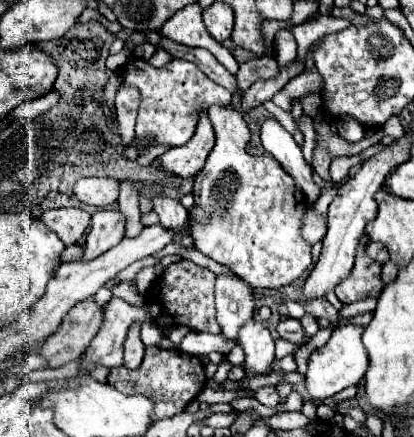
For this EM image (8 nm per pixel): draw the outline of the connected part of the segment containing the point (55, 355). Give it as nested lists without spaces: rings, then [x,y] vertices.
[[[93,299],[75,305],[63,319],[59,331],[55,331],[39,347],[37,355],[47,359],[49,369],[57,369],[67,365],[69,361],[79,359],[99,331],[101,319],[103,309]]]

